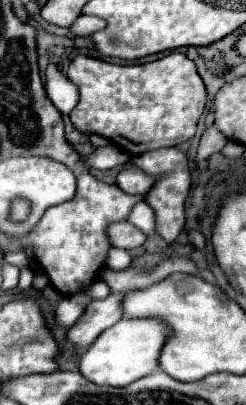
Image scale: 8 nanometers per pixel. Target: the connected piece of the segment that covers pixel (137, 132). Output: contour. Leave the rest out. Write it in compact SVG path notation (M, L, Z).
M179 52L133 66L119 66L77 54L69 64L67 76L81 92L79 104L69 114L72 124L83 133L101 134L112 143L121 138L121 150L129 154L177 146L189 140L207 102L207 90L195 62Z

